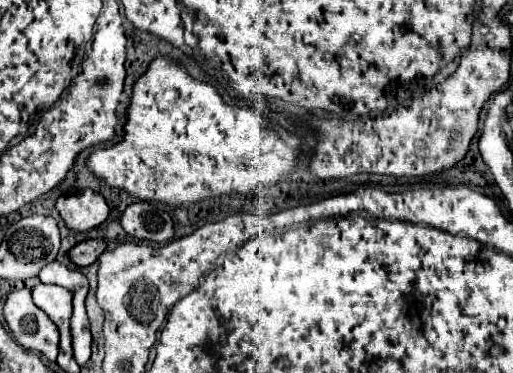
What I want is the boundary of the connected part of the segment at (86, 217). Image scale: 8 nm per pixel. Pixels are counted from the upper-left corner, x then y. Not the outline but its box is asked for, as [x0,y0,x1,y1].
[57,190,109,232]

